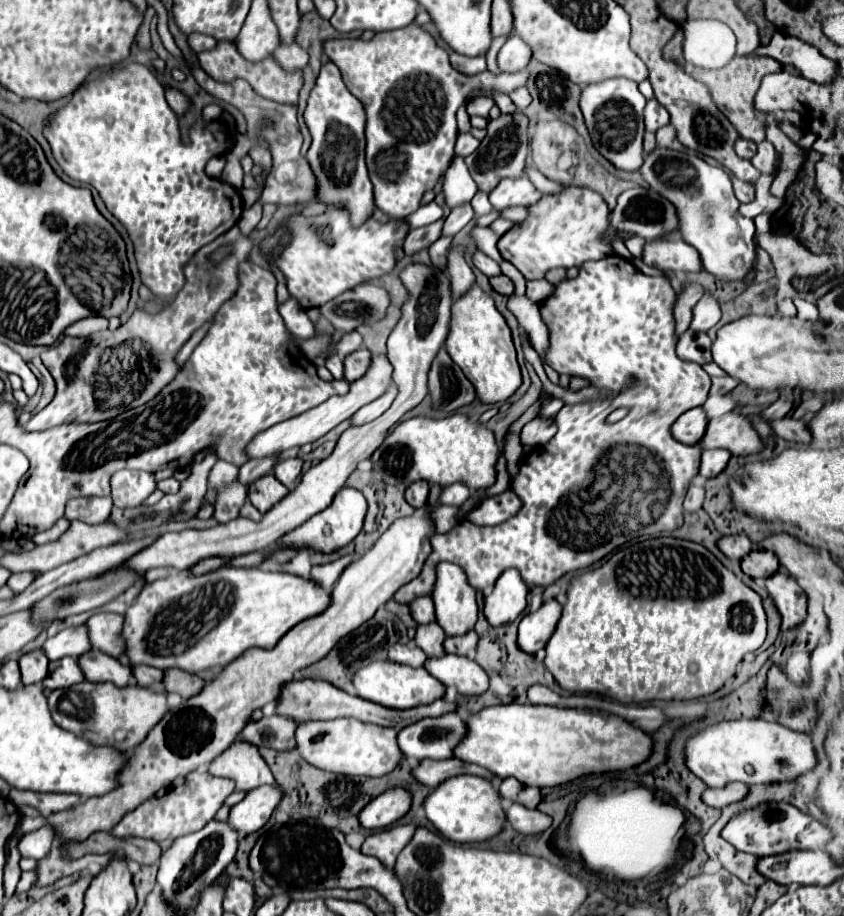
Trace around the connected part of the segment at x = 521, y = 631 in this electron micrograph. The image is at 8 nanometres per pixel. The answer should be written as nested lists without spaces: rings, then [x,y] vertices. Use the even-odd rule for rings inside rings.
[[[546,601],[538,611],[524,615],[518,627],[518,645],[522,651],[534,655],[536,651],[544,649],[550,635],[556,629],[560,619],[562,605],[558,601]]]

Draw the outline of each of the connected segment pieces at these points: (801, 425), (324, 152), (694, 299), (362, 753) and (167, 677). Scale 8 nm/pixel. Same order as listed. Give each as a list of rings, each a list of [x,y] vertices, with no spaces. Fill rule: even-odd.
[[[784,417],[770,425],[772,425],[774,433],[786,441],[794,441],[794,443],[810,443],[812,441],[812,433],[808,433],[808,425],[800,419]]]
[[[334,63],[322,65],[316,85],[310,91],[304,119],[312,135],[312,147],[308,149],[306,159],[316,177],[316,201],[348,211],[352,225],[360,227],[374,213],[372,183],[364,163],[366,113],[362,103],[346,89],[340,69]]]
[[[686,285],[684,291],[678,295],[676,303],[674,303],[674,317],[676,317],[676,337],[680,337],[680,333],[684,333],[692,321],[692,309],[694,305],[700,301],[702,297],[702,287],[700,285]]]
[[[332,719],[332,721],[306,721],[296,729],[298,749],[310,765],[340,773],[340,775],[364,775],[364,777],[382,777],[392,773],[400,761],[402,751],[396,743],[396,729],[362,723],[358,719]]]
[[[166,669],[162,685],[164,685],[164,689],[168,693],[178,693],[180,697],[188,699],[188,697],[196,695],[204,687],[204,681],[200,677],[196,677],[196,675],[180,671],[180,669]]]

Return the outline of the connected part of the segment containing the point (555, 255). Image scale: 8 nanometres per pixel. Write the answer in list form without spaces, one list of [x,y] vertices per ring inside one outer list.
[[[566,187],[564,191],[556,193],[556,195],[542,195],[540,201],[536,205],[526,207],[528,215],[524,221],[514,223],[512,229],[508,233],[504,233],[498,241],[498,251],[502,255],[504,261],[512,263],[526,279],[542,279],[544,273],[548,269],[554,267],[578,267],[584,261],[590,259],[604,259],[608,255],[614,255],[612,245],[602,237],[604,231],[608,229],[608,205],[604,203],[604,199],[590,189],[584,187]]]

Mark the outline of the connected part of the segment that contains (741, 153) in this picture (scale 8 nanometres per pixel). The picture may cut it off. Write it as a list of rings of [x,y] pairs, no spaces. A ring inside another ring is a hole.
[[[740,137],[740,139],[736,141],[734,149],[736,149],[736,155],[738,155],[738,157],[742,157],[742,159],[752,159],[752,155],[756,153],[756,143],[746,141],[746,139]]]

